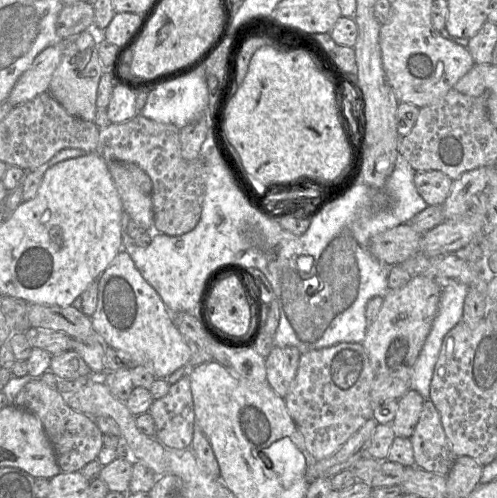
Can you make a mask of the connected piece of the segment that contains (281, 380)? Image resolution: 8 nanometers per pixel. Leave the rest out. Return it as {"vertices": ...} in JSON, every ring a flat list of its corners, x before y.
{"vertices":[[294,346,274,347,265,358,267,381,272,389,285,398,294,380,301,357]]}

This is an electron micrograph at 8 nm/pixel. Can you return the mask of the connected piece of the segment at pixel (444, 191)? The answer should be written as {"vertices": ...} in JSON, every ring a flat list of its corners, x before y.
{"vertices":[[416,171,414,183,427,205,435,206,447,199,453,180,441,171]]}

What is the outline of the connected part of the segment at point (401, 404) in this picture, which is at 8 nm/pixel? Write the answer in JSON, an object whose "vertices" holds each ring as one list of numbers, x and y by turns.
{"vertices":[[410,389,398,400,398,409,391,423,396,437,410,438,419,421,426,400]]}

